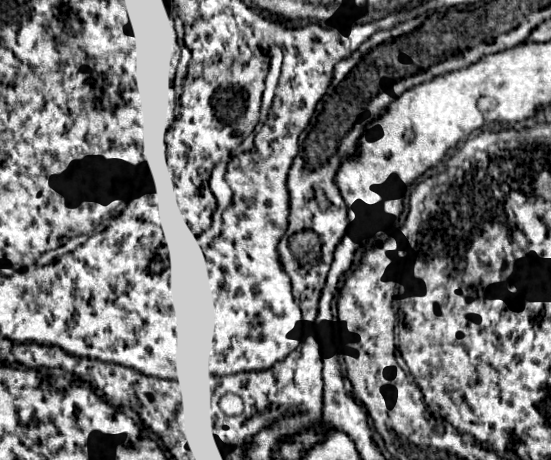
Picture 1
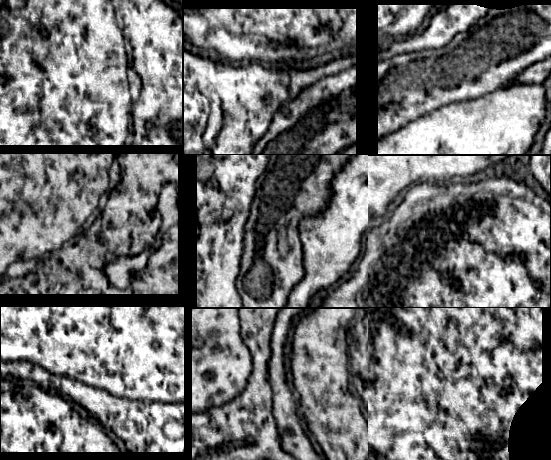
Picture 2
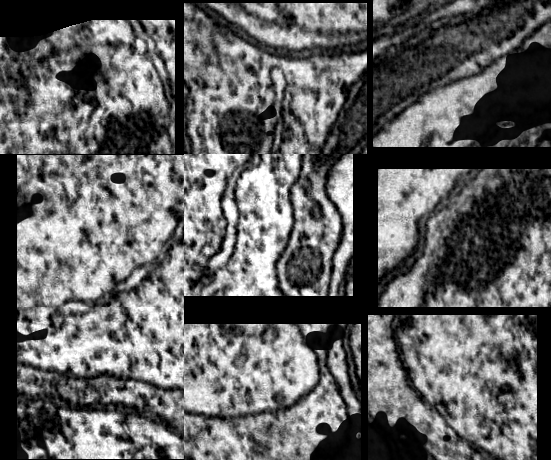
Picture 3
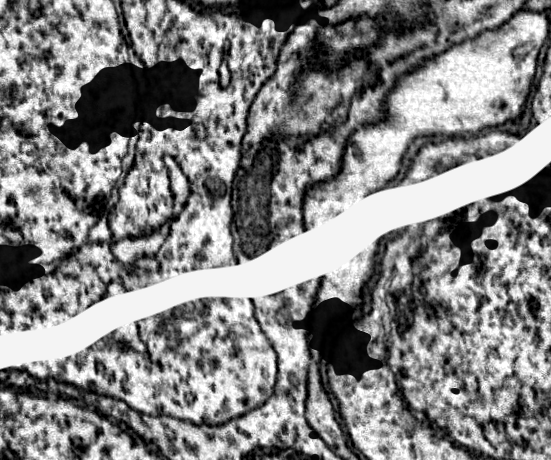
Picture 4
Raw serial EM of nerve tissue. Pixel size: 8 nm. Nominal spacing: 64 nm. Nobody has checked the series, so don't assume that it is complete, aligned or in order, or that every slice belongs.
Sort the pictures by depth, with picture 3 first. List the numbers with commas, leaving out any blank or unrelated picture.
3, 1, 2, 4

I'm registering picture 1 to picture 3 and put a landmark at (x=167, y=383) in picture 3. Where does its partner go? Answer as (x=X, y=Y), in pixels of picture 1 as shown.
(x=91, y=352)

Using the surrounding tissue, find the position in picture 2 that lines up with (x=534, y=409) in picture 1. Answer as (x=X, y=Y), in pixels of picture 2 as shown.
(x=471, y=455)

